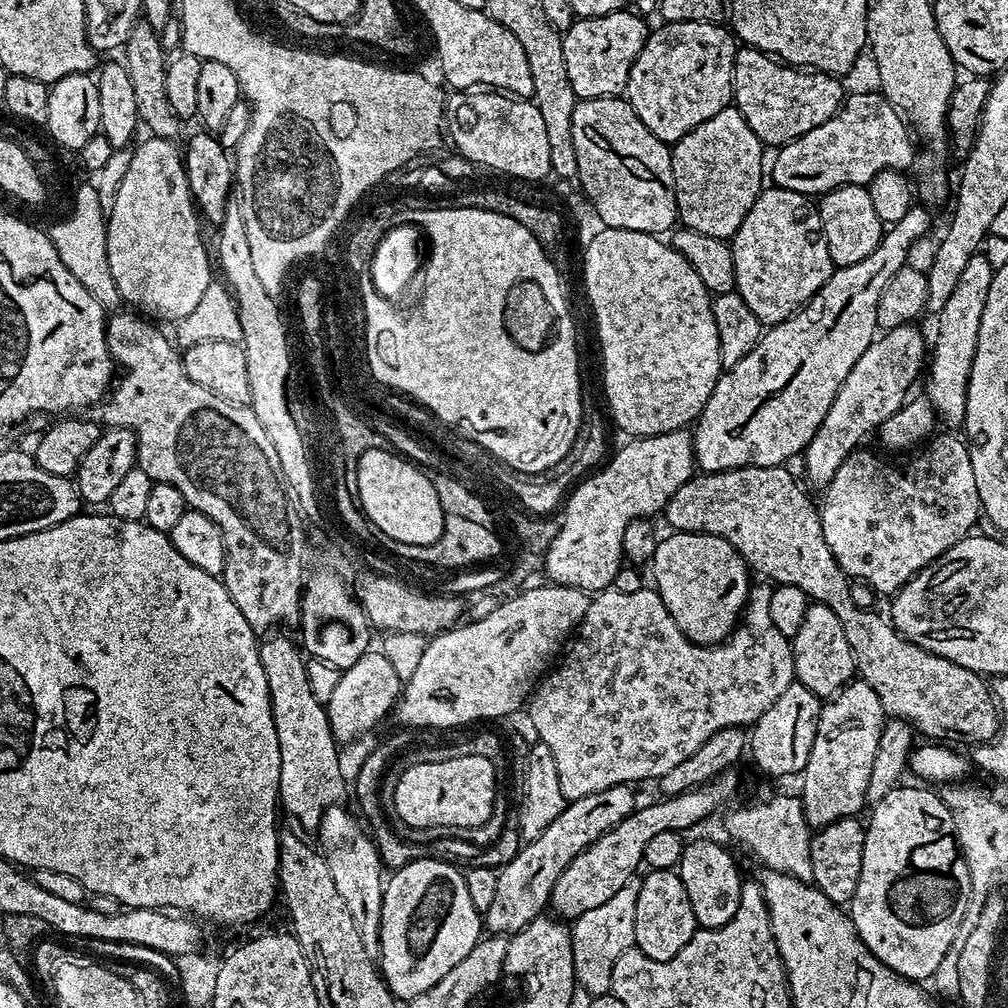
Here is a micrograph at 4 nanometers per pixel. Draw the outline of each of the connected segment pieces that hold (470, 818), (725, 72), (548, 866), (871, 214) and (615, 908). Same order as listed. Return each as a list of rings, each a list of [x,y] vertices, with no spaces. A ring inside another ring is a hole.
[[[448,756],[442,762],[413,762],[396,780],[396,789],[392,792],[392,800],[396,803],[396,812],[404,824],[412,828],[480,828],[492,816],[492,807],[496,804],[496,768],[492,760],[481,756]]]
[[[667,22],[661,23],[660,29],[649,31],[648,41],[642,46],[634,66],[630,70],[626,99],[632,109],[642,118],[644,125],[659,140],[671,146],[694,126],[714,118],[723,108],[733,103],[732,71],[738,51],[737,41],[727,27],[720,22]]]
[[[615,784],[612,788],[598,790],[598,794],[586,794],[586,798],[569,800],[562,814],[538,834],[538,838],[527,841],[520,853],[497,871],[498,887],[490,901],[490,910],[482,913],[482,924],[493,936],[511,938],[530,923],[541,919],[543,908],[549,907],[554,890],[554,882],[562,878],[562,870],[582,854],[602,834],[614,830],[631,812],[636,811],[638,801],[627,784]],[[489,928],[489,930],[488,930]]]
[[[847,184],[823,193],[819,197],[818,207],[824,227],[826,250],[830,250],[830,258],[836,268],[854,266],[854,262],[862,262],[862,258],[870,258],[870,254],[878,250],[886,225],[879,220],[865,185]]]
[[[633,877],[609,901],[602,902],[597,909],[588,910],[573,921],[570,931],[577,985],[591,997],[607,995],[611,991],[614,962],[626,949],[635,945],[634,917],[640,881],[639,877]]]

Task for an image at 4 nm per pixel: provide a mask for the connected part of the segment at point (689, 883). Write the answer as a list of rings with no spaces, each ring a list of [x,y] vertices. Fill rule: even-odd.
[[[689,839],[684,845],[678,871],[700,928],[721,928],[730,922],[730,918],[734,918],[734,914],[738,914],[742,875],[736,869],[735,858],[722,845],[712,840]]]

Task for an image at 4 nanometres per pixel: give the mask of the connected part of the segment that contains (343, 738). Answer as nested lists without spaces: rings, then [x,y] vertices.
[[[370,650],[354,662],[354,666],[343,669],[338,678],[338,686],[334,689],[334,695],[330,697],[327,704],[328,721],[332,727],[334,738],[341,745],[348,744],[351,740],[356,740],[359,736],[364,736],[384,715],[391,713],[398,703],[398,697],[402,692],[402,682],[398,674],[394,674],[394,666],[390,666],[390,658],[386,658],[383,651]]]

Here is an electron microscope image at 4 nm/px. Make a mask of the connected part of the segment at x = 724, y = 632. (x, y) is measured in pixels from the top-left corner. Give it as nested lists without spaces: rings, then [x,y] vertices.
[[[673,531],[657,543],[650,561],[652,576],[656,579],[654,591],[662,598],[666,610],[670,610],[670,618],[678,622],[678,630],[687,640],[696,644],[721,644],[732,633],[741,619],[744,606],[748,602],[750,583],[750,569],[744,559],[737,554],[734,546],[717,536],[707,536],[705,532],[677,532]]]

